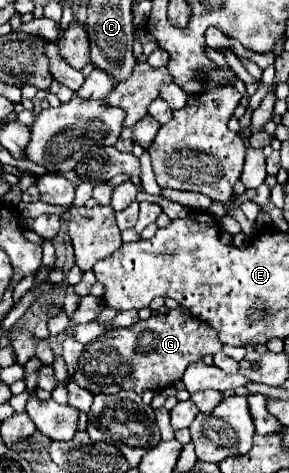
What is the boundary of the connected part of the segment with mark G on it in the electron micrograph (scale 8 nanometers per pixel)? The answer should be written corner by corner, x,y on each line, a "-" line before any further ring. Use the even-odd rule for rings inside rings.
170,310
168,314
156,314
150,320
140,320
130,328
116,328
88,342
72,378
78,382
78,386
90,390
92,394
116,394
120,390
134,390
138,394
142,394
144,390
160,392
180,380
188,364
202,360
206,354
216,354
220,348
222,342
216,330
192,316
182,314
180,310

